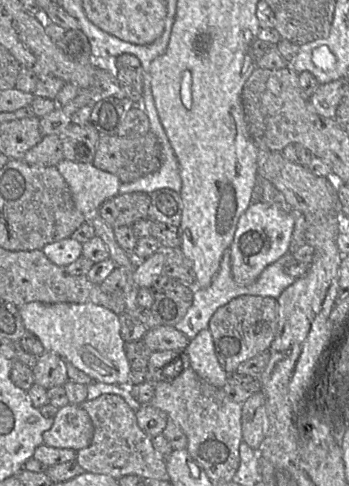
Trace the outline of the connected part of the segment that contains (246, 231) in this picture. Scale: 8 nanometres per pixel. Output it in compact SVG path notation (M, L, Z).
M254 201L240 216L230 246L231 271L239 285L252 284L270 264L290 250L295 218L293 211L286 212L278 205Z

